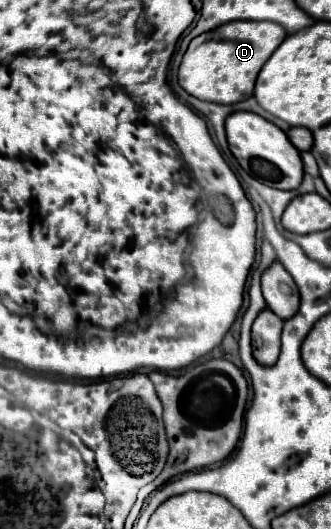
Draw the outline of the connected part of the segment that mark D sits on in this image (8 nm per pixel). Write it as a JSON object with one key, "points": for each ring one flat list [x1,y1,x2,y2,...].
{"points":[[234,21,194,37,184,53,178,83,200,101,238,103,252,97,256,77,268,57,286,39,286,31,272,21]]}

